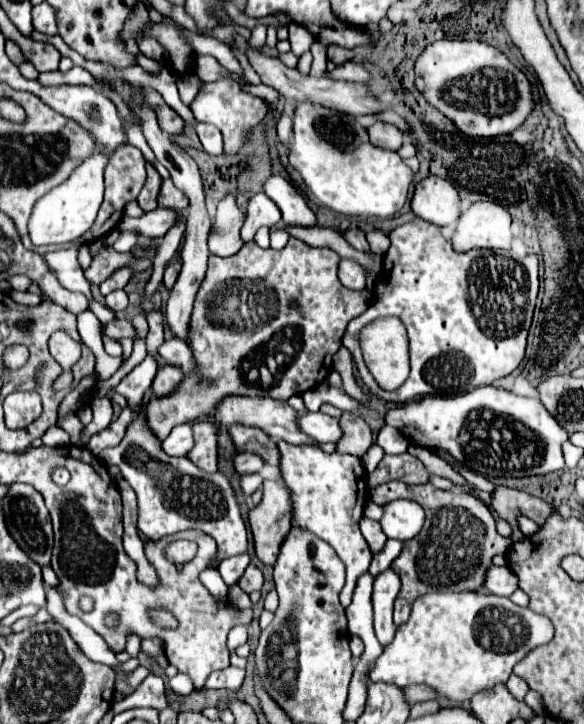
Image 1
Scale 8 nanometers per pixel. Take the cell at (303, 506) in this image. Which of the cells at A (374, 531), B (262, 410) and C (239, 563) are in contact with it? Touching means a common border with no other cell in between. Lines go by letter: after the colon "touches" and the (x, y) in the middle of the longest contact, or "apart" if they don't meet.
A: touches (363, 535)
B: touches (297, 444)
C: apart

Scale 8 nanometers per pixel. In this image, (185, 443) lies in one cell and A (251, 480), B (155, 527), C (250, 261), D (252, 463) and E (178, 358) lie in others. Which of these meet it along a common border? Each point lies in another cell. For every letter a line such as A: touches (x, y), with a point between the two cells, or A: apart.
A: apart
B: touches (170, 455)
C: touches (174, 427)
D: apart
E: apart

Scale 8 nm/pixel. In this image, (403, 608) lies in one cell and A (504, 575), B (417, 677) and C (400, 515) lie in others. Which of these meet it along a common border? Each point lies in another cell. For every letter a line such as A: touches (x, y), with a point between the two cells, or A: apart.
A: touches (484, 574)
B: touches (429, 592)
C: touches (419, 505)

